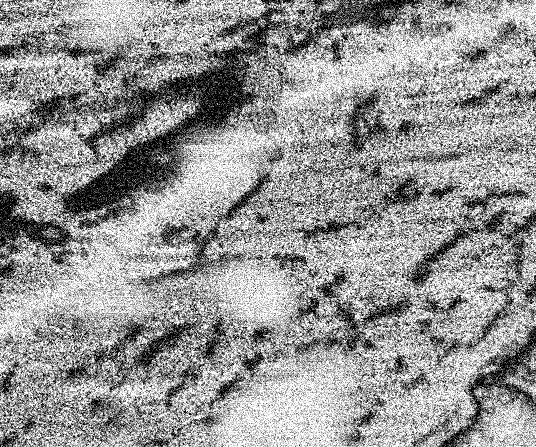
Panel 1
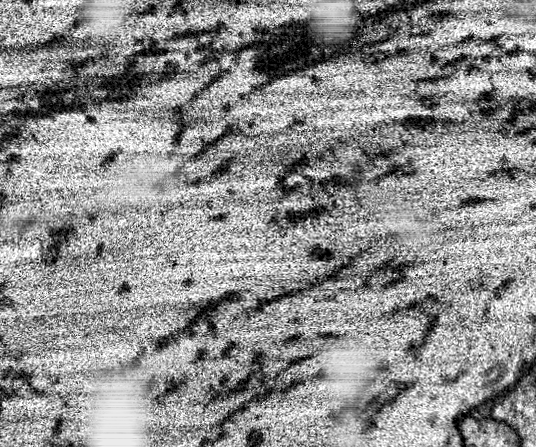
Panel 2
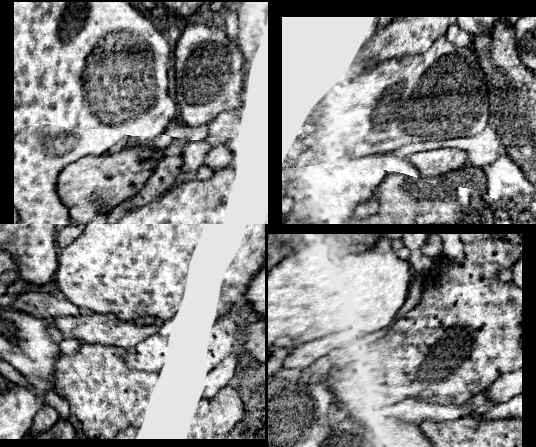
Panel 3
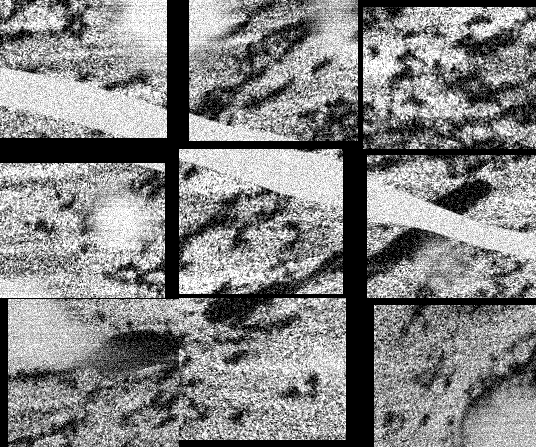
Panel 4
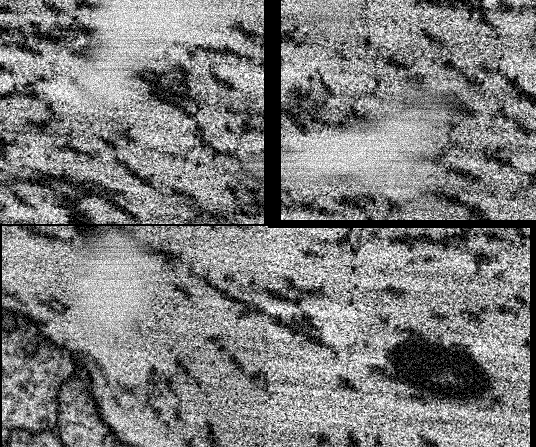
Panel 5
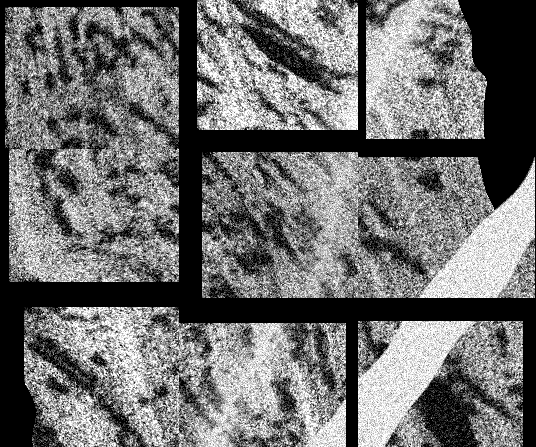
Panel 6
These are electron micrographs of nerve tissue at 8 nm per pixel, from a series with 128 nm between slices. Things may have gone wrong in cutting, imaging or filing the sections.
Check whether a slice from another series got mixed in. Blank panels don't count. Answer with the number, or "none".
3

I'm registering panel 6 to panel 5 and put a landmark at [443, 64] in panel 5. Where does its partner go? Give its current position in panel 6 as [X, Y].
[131, 418]

